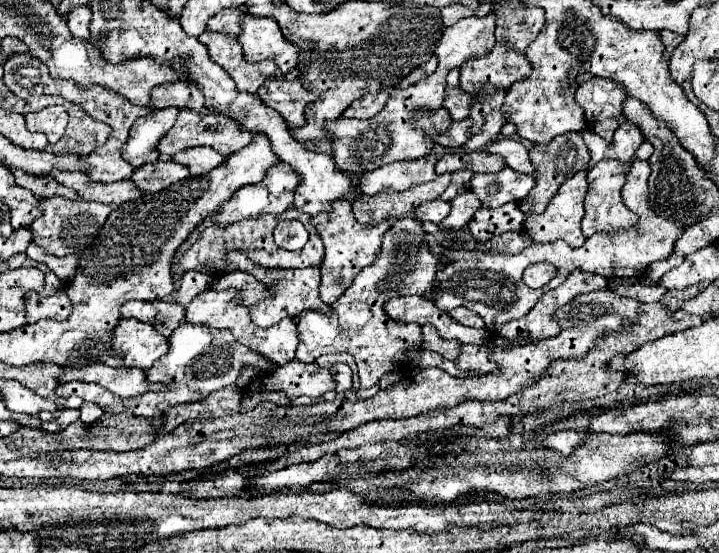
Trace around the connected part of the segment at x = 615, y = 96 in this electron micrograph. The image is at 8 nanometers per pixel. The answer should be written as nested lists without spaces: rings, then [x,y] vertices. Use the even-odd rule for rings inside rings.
[[[590,79],[576,89],[576,103],[586,113],[586,127],[606,141],[612,141],[620,125],[626,89],[610,79]]]

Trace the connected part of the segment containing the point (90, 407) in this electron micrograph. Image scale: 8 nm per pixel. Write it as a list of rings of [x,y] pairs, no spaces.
[[[84,403],[84,407],[82,407],[80,411],[82,411],[80,421],[84,421],[84,423],[94,423],[94,421],[100,419],[102,413],[104,413],[96,403]]]

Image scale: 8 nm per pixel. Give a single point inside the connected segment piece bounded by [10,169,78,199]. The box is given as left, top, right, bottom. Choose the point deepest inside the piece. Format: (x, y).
(41, 186)

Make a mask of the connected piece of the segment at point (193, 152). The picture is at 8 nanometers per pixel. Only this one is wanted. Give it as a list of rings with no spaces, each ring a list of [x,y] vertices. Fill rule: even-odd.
[[[192,147],[192,149],[176,153],[172,157],[172,161],[188,167],[190,175],[198,177],[198,175],[212,171],[216,165],[220,165],[224,161],[224,157],[220,153],[216,153],[214,149],[208,149],[208,147]]]

